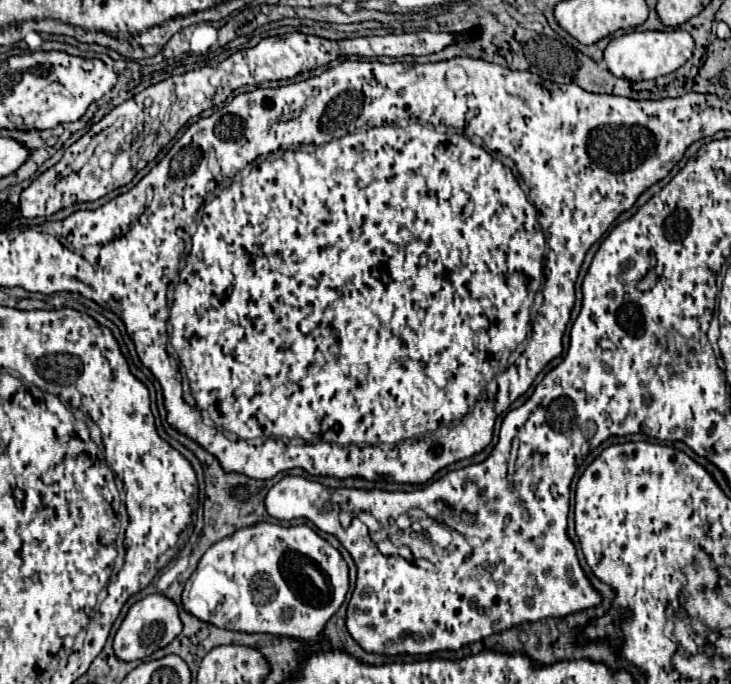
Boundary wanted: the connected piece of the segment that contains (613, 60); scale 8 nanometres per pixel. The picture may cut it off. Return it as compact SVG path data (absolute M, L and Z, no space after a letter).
M675 28L665 32L629 32L619 38L613 38L603 54L605 64L615 76L627 78L627 80L653 80L665 74L675 72L679 66L683 66L691 54L693 54L693 38L689 32Z

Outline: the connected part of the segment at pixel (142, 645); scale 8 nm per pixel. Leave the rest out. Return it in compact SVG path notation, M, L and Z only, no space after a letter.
M151 594L145 596L143 600L135 602L127 616L123 618L115 638L113 638L113 650L115 656L123 662L133 662L133 660L143 660L151 654L155 654L159 648L165 648L179 632L181 632L181 620L177 614L177 606L165 598L163 594Z

